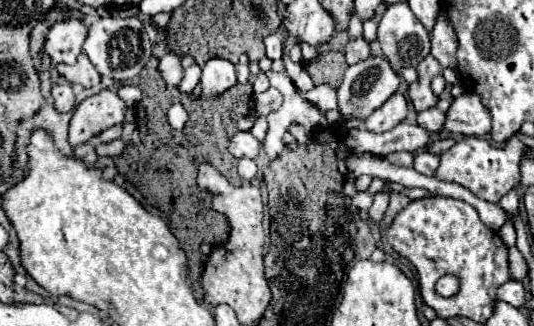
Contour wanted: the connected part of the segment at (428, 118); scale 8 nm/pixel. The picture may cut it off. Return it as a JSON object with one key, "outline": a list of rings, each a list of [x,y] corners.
{"outline":[[[429,108],[425,112],[419,112],[417,116],[417,124],[429,130],[431,134],[439,134],[443,130],[443,122],[445,122],[445,112],[441,112],[439,108]]]}

